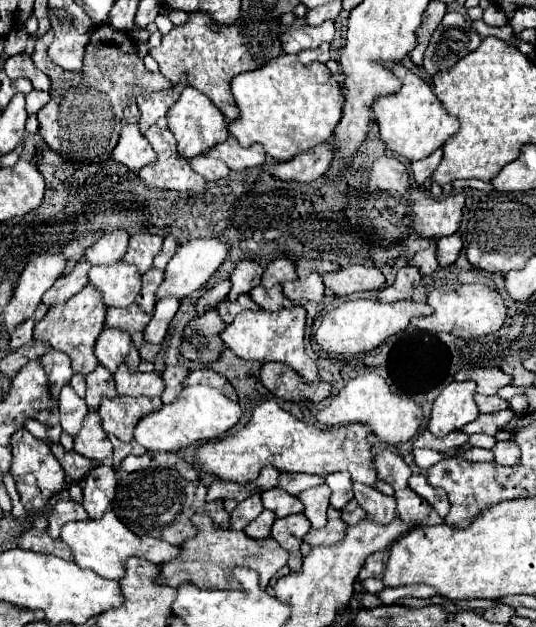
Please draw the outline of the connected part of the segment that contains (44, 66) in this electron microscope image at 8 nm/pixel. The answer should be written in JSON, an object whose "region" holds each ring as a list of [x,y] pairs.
{"region":[[[109,23],[95,27],[87,45],[87,57],[81,71],[65,71],[57,67],[49,55],[47,47],[53,41],[53,31],[47,31],[37,39],[35,51],[31,55],[37,69],[51,79],[51,101],[37,113],[39,133],[51,149],[59,155],[79,161],[95,157],[111,157],[111,151],[119,139],[121,125],[137,121],[139,109],[135,97],[139,93],[151,93],[157,89],[171,87],[159,71],[151,73],[145,69],[137,55],[137,45],[127,31],[117,31]]]}

